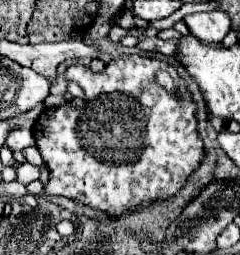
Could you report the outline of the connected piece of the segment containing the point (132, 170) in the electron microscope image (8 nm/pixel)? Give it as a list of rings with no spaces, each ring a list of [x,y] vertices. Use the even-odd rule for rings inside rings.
[[[123,54],[111,60],[99,74],[91,72],[85,66],[69,66],[63,76],[65,80],[73,80],[83,86],[87,100],[73,98],[71,102],[65,102],[59,108],[47,108],[41,112],[39,124],[33,124],[37,148],[51,172],[49,184],[45,186],[47,194],[59,194],[77,200],[93,210],[117,218],[149,202],[173,198],[203,162],[205,144],[203,138],[197,134],[197,108],[191,92],[187,90],[187,84],[171,64],[159,58]],[[159,70],[167,70],[173,76],[181,98],[175,98],[155,82],[155,74]]]

